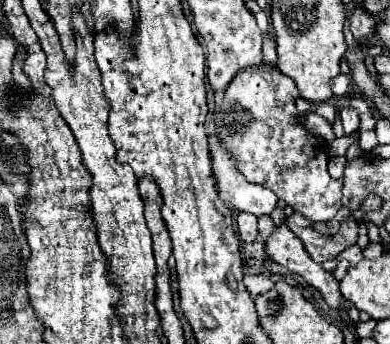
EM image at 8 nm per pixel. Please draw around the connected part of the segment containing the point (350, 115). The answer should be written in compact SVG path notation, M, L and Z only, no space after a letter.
M344 108L340 112L340 120L342 120L342 126L344 126L344 134L346 136L350 136L352 132L356 132L358 126L360 126L360 118L358 118L356 110L352 110L352 108Z

